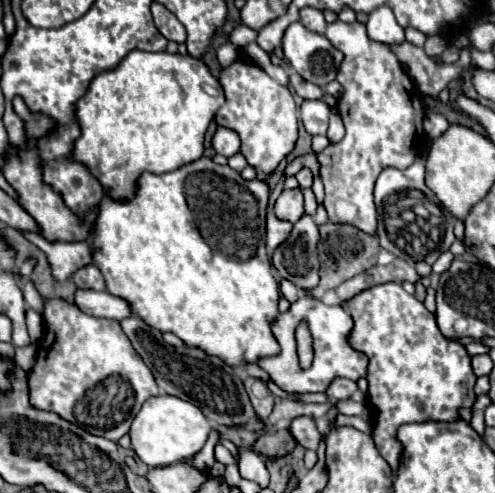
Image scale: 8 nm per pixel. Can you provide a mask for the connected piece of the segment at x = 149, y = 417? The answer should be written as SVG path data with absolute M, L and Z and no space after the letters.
M176 396L148 398L142 410L136 414L130 428L132 448L136 456L150 468L170 466L170 464L192 458L196 452L202 450L202 446L208 440L208 434L210 434L210 424L206 416L200 412L200 408Z

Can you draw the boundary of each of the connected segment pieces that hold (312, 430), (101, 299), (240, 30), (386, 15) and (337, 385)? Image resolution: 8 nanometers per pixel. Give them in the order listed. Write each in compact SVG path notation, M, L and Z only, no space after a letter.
M300 416L300 418L292 420L290 430L292 430L296 442L302 444L304 448L310 448L310 450L316 450L316 448L318 448L322 434L318 432L318 428L316 428L316 424L314 424L312 418Z
M76 290L74 292L74 304L90 314L90 316L98 316L98 318L112 318L112 320L124 320L128 318L132 312L128 308L128 302L120 300L118 296L112 296L110 292L96 292L96 290Z
M236 26L236 28L230 32L230 42L236 44L238 48L246 48L248 44L256 42L256 36L258 36L256 30L244 28L244 26Z
M388 6L376 8L370 14L366 28L368 28L368 38L374 42L380 42L386 46L404 42L404 28L400 28L400 24L396 24L394 12Z
M336 378L330 388L326 390L326 394L330 398L336 398L336 400L343 400L352 398L354 394L358 391L358 386L355 381L352 381L348 378Z

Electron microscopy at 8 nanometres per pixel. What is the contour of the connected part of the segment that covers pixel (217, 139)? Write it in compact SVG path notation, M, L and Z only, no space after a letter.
M216 128L214 136L212 136L212 148L218 154L230 158L240 150L240 138L236 136L236 132L232 132L228 128Z

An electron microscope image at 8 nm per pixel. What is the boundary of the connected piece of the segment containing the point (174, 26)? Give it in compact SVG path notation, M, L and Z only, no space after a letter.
M154 2L152 4L152 16L154 16L154 24L156 24L158 32L166 40L174 40L176 44L186 42L186 28L178 22L178 18L170 10L166 10L162 4Z

